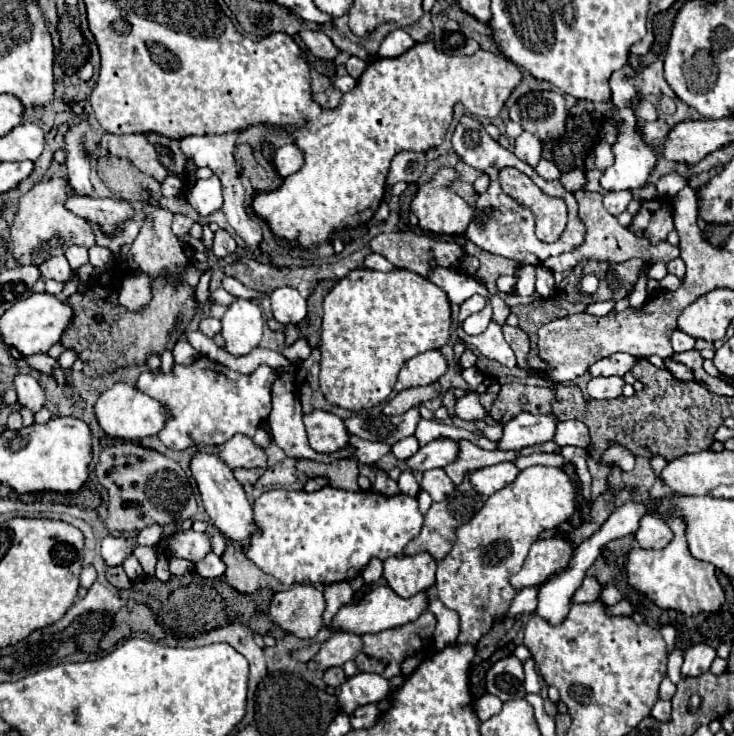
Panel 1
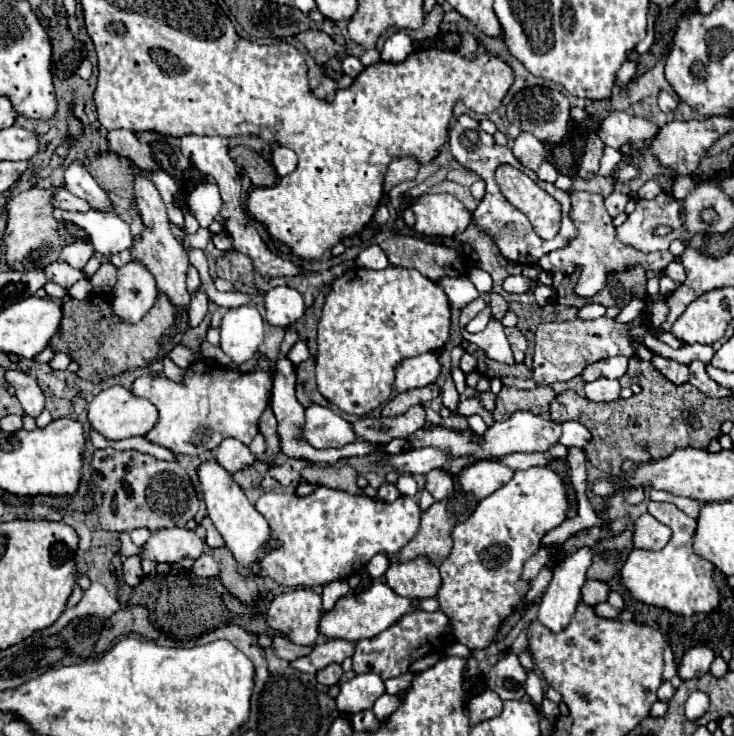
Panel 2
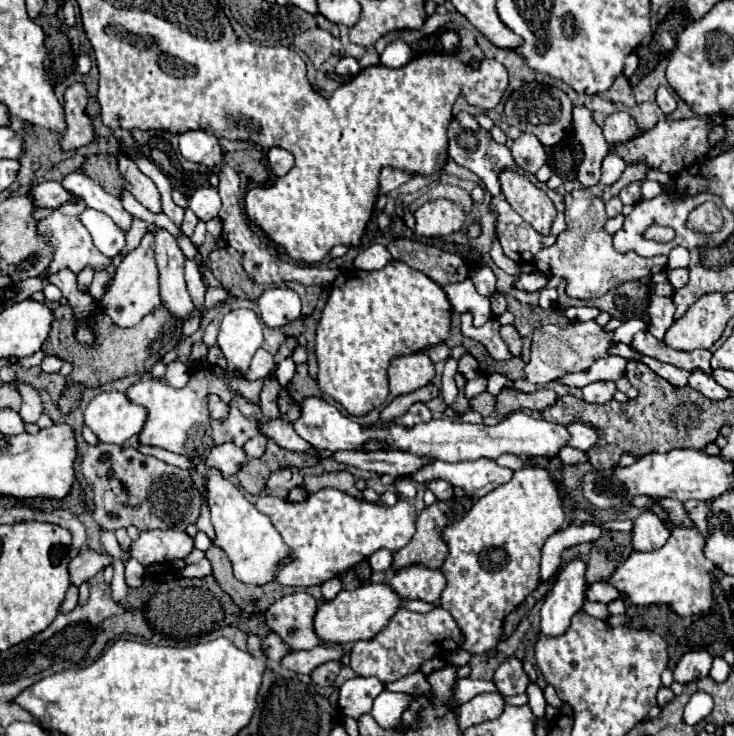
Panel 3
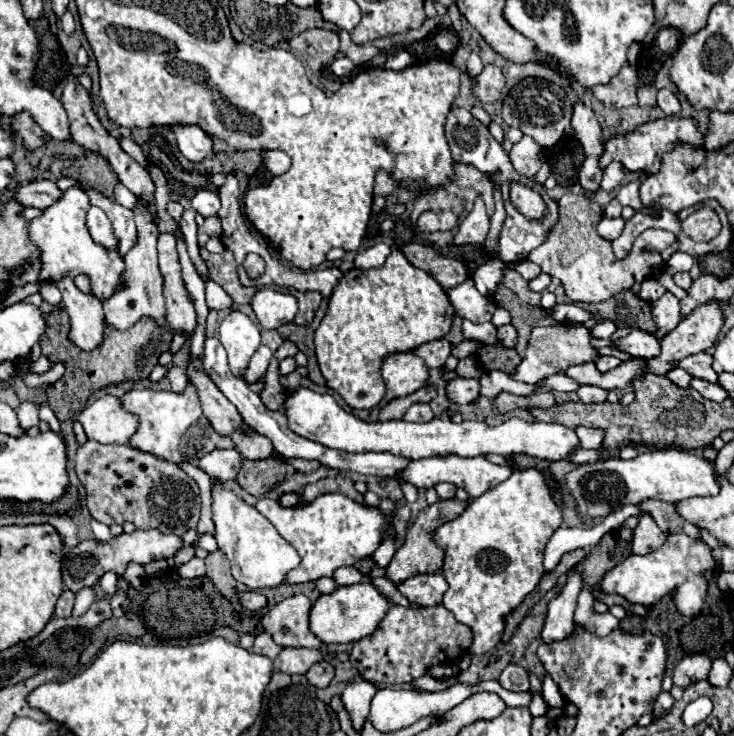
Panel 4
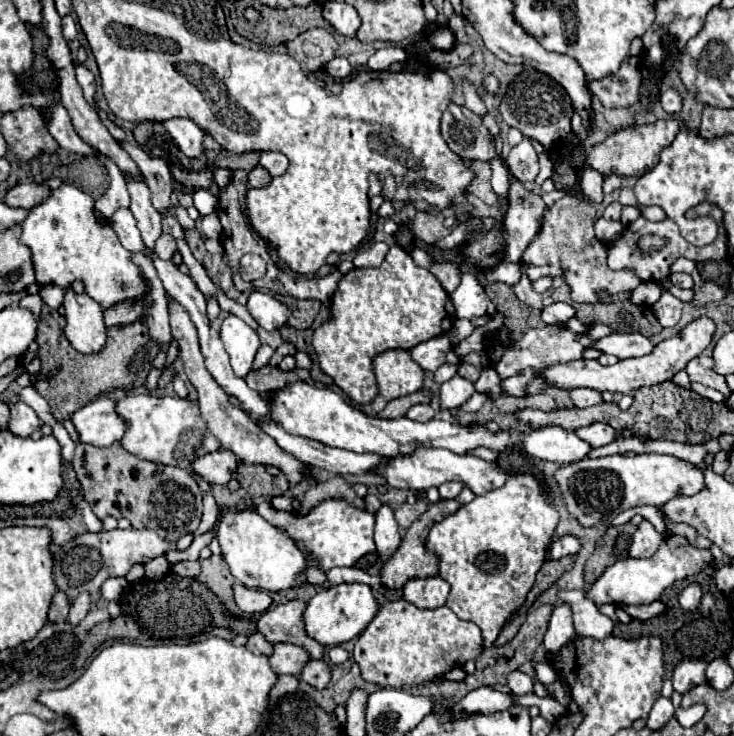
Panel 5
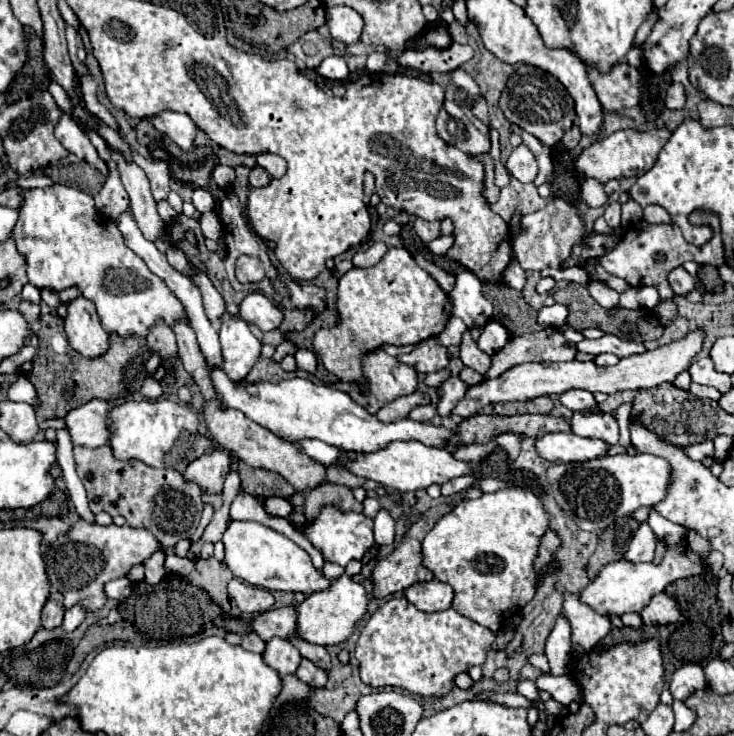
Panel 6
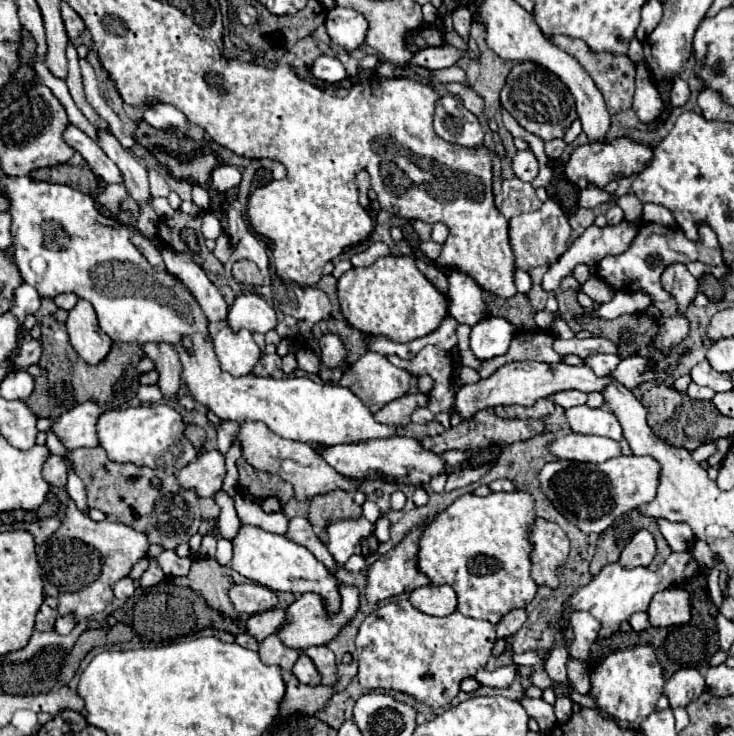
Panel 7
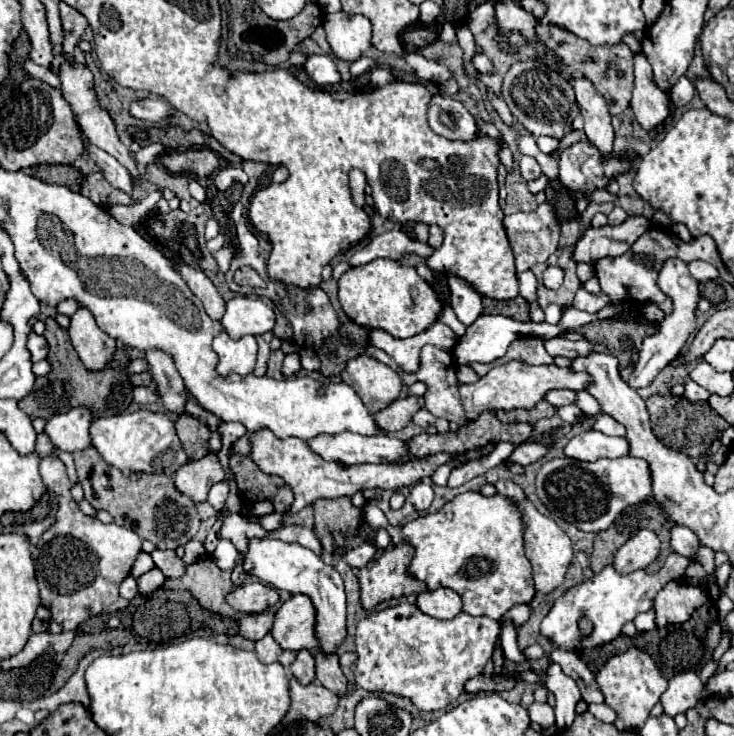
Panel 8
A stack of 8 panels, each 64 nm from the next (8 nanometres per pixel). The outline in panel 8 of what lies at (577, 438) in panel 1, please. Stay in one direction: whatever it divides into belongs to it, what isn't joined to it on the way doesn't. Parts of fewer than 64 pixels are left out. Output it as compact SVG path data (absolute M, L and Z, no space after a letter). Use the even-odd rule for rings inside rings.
M568 404L568 406L560 406L558 410L556 410L556 414L564 420L564 422L568 422L568 424L580 424L580 414L582 414L582 410L578 408L578 406L574 406L574 404ZM608 414L598 416L594 420L594 426L592 428L594 430L600 430L600 432L604 432L608 436L624 436L626 434L626 428L620 422L616 422L612 416L608 416Z

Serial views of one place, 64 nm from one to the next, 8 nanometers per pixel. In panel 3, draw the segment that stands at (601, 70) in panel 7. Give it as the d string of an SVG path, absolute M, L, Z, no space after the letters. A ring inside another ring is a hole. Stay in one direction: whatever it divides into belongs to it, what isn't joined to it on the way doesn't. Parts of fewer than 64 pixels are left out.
M620 74L620 76L614 80L614 84L612 84L610 90L598 92L598 96L604 98L604 100L608 100L608 102L614 102L614 104L636 106L636 100L634 100L634 96L632 96L630 80L628 80L628 76L624 76L624 74Z

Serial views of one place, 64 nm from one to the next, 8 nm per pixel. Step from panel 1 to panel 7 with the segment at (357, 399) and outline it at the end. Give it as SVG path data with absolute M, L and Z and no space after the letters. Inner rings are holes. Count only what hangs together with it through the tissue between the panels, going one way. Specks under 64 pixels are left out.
M384 256L368 268L350 268L338 280L338 300L350 326L364 334L382 334L394 342L410 342L434 332L448 314L442 294L420 274L408 256ZM326 334L320 338L320 350L322 350L322 362L330 368L336 368L336 366L342 366L344 364L344 356L346 356L346 350L344 350L344 344L340 340L340 336L336 334Z

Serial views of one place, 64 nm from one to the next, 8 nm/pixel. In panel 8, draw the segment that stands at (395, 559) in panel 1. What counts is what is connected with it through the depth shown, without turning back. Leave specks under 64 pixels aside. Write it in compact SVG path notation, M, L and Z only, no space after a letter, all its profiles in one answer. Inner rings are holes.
M438 588L434 592L426 590L426 592L418 594L416 606L428 616L434 616L440 620L450 620L462 612L462 598L450 588Z

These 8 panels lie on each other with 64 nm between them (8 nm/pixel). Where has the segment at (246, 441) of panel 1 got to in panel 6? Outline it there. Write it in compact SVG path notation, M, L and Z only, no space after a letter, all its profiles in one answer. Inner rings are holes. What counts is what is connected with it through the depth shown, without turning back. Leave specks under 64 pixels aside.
M212 450L210 454L200 456L190 462L182 472L186 480L196 482L206 494L220 494L226 474L230 472L230 458L226 450Z

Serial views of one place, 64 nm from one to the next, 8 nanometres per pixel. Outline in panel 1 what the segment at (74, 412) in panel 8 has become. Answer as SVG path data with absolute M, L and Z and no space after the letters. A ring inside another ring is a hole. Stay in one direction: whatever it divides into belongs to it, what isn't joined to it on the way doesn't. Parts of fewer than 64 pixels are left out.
M114 384L106 392L102 392L94 406L94 414L106 436L122 438L122 440L138 440L138 438L154 436L164 428L168 420L168 410L160 402L138 392L128 384Z

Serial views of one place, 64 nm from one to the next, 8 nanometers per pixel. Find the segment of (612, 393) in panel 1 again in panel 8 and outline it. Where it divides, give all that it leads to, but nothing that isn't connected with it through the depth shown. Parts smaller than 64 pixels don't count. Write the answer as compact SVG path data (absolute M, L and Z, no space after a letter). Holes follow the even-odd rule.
M554 390L554 392L548 392L544 396L546 402L550 402L552 406L564 406L564 404L574 404L574 398L576 398L576 392L574 390Z

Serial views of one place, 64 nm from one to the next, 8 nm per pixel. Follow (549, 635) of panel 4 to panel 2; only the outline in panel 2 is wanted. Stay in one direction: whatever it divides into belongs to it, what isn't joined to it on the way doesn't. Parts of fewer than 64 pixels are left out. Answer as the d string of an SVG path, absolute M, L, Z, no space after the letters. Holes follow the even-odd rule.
M580 548L554 568L554 578L538 608L538 622L550 632L560 632L574 616L580 602L580 590L586 582L586 570L592 564L592 552L592 548Z

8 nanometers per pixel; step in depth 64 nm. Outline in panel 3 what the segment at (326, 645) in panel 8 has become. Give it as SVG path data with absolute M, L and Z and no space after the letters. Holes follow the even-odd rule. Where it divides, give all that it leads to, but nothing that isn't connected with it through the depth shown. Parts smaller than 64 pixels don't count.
M208 470L206 480L208 480L208 484L206 484L208 506L212 512L212 526L216 530L214 544L220 546L228 554L228 558L234 566L234 576L240 582L252 584L252 586L262 586L262 584L274 582L278 568L282 564L288 564L290 556L292 556L292 552L284 544L282 536L272 526L270 518L260 514L256 510L256 506L246 500L242 490L232 480L224 480L218 470Z

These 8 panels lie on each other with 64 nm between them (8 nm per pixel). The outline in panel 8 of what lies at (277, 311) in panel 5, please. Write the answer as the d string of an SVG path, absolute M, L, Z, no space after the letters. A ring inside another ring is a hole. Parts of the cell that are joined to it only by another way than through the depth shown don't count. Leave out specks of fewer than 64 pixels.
M234 296L226 302L220 324L232 340L240 340L246 334L266 334L274 328L274 310L256 296Z

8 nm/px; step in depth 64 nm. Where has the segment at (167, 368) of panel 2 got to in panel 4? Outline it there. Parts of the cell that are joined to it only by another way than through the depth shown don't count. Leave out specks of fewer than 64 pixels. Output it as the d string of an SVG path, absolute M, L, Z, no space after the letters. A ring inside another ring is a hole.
M172 366L170 372L168 372L168 380L170 380L174 392L182 392L186 388L186 384L188 384L186 370L184 368L178 368L178 366Z

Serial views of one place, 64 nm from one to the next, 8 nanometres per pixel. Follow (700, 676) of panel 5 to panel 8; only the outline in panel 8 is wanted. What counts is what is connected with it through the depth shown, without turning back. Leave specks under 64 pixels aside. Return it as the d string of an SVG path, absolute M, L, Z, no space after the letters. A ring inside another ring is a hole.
M680 672L670 680L668 690L660 698L660 704L664 708L664 714L674 718L694 708L694 704L698 704L698 700L702 698L702 694L704 694L704 682L698 678L698 674Z

